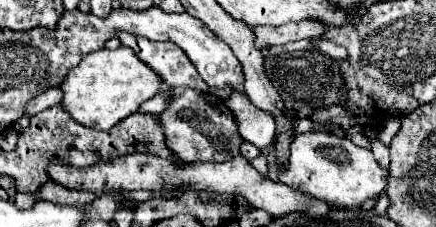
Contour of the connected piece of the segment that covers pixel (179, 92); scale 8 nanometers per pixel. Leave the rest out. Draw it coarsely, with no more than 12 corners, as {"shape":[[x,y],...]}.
{"shape":[[173,88],[157,116],[185,162],[235,158],[243,138],[225,102]]}

